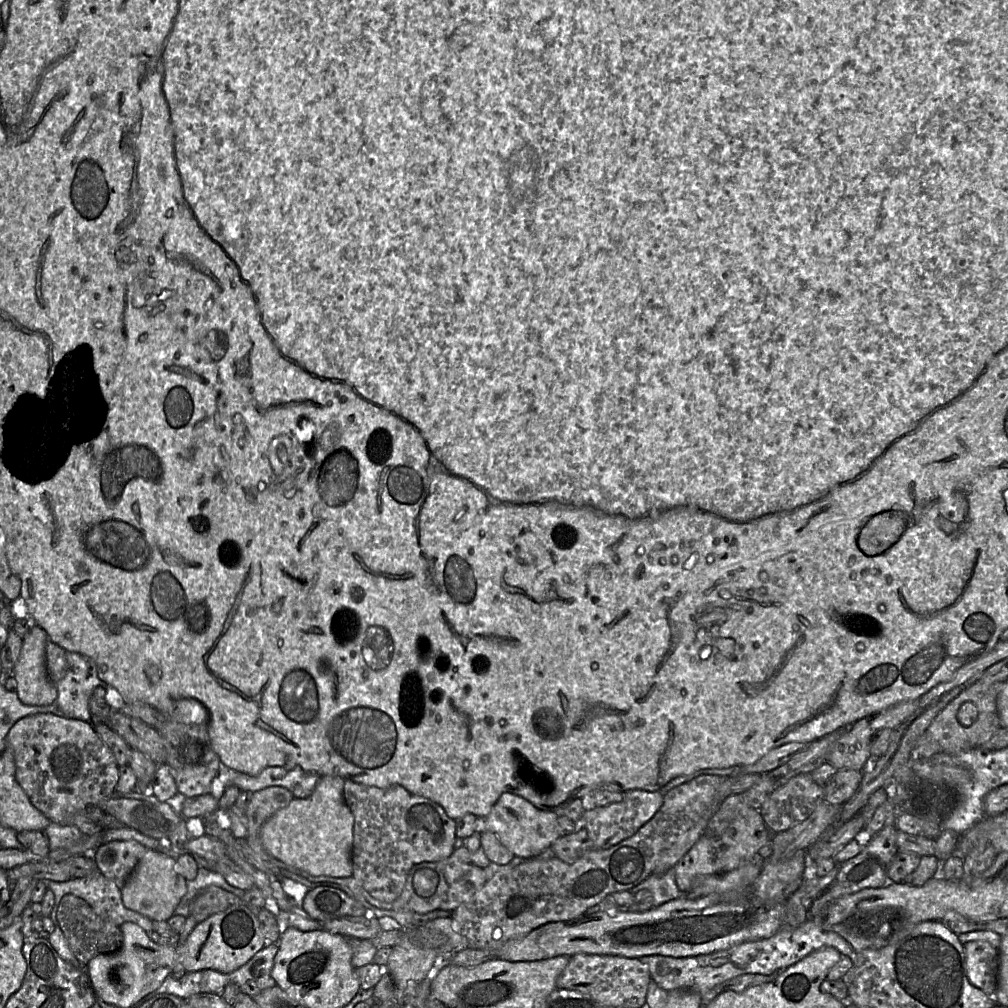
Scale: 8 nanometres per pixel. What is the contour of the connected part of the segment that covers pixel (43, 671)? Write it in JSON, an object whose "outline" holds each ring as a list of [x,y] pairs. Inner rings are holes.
{"outline":[[[35,625],[23,638],[19,659],[13,669],[16,692],[26,705],[47,706],[55,703],[58,693],[47,674],[46,643],[48,635]]]}

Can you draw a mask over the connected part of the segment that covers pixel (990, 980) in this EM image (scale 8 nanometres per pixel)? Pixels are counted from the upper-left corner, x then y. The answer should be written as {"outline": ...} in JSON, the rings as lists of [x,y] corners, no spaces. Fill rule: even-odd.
{"outline":[[[986,941],[964,944],[969,981],[993,997],[998,984],[999,949]]]}

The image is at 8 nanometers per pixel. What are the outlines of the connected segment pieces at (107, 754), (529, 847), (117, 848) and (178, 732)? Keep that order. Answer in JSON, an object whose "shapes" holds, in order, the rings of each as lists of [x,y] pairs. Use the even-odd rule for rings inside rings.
{"shapes":[[[[51,713],[26,716],[9,731],[7,745],[14,753],[17,782],[51,822],[69,825],[76,813],[99,805],[115,793],[119,766],[111,749],[88,721]]],[[[503,793],[484,818],[478,818],[478,828],[490,831],[514,855],[535,857],[550,850],[552,843],[559,837],[559,811],[538,809],[524,798],[512,793]]],[[[134,839],[100,844],[93,852],[98,870],[122,889],[147,848]]],[[[182,698],[176,702],[171,716],[157,729],[167,741],[166,764],[175,771],[179,799],[209,794],[212,782],[218,775],[221,762],[211,745],[208,723],[209,713],[201,702],[193,698]]]]}

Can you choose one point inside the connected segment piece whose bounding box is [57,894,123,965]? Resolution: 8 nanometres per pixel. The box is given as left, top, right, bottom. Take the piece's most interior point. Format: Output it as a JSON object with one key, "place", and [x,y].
{"place":[88,935]}

